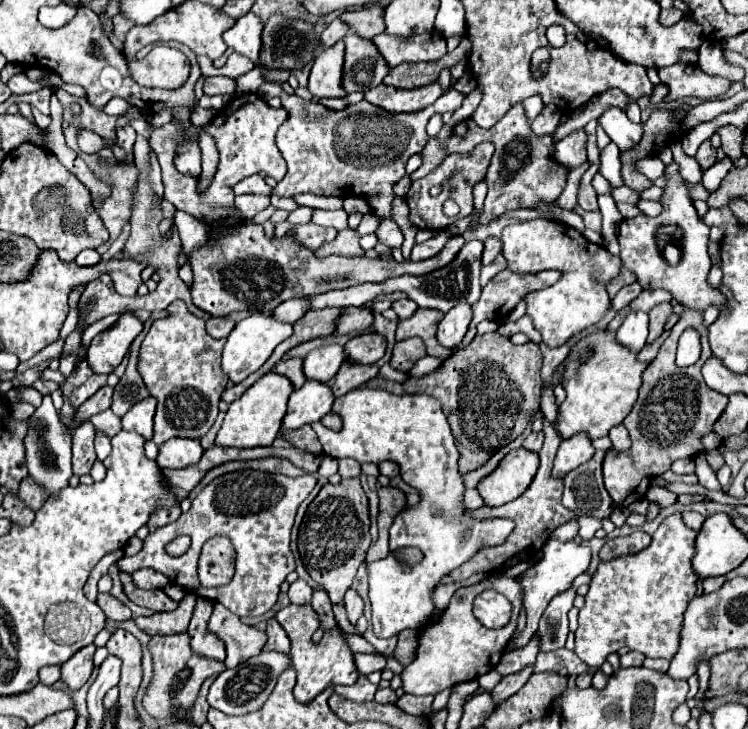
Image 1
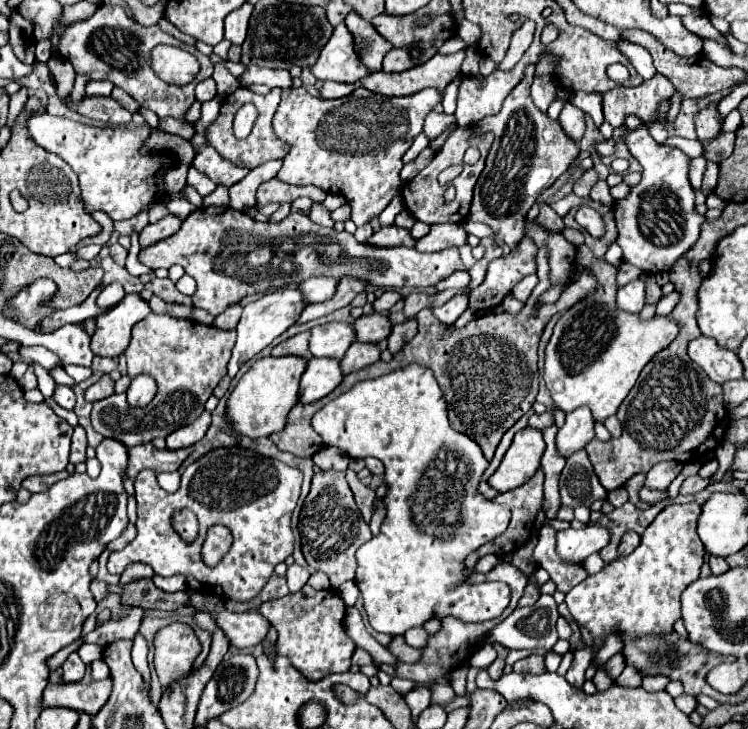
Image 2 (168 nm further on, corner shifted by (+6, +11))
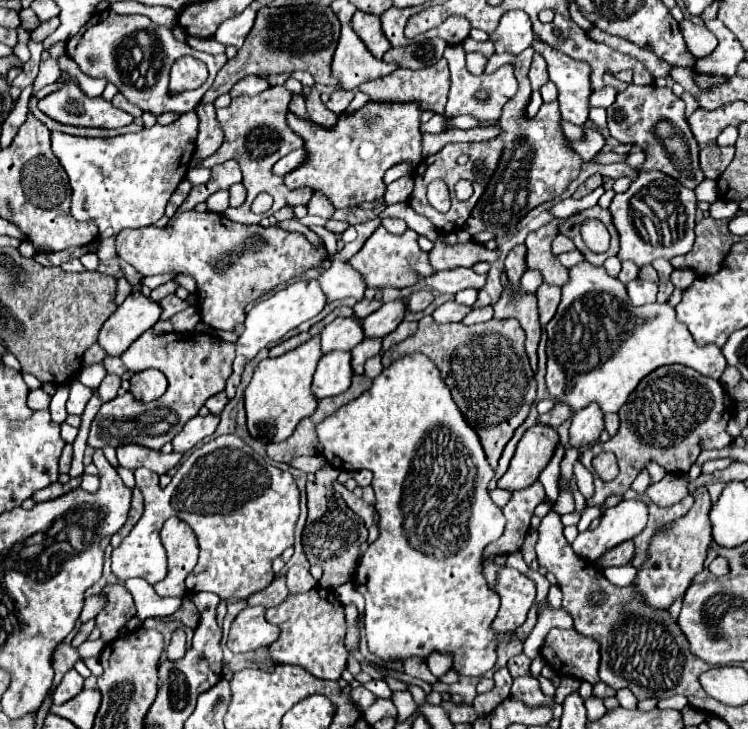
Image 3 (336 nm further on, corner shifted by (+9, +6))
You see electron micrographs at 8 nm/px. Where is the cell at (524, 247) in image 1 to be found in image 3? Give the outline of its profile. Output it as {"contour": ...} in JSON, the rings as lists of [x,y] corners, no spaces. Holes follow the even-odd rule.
{"contour":[[[570,250],[570,252],[566,252],[566,254],[560,254],[558,260],[560,260],[566,268],[572,268],[572,266],[576,266],[578,262],[584,262],[584,256],[582,256],[578,250]]]}

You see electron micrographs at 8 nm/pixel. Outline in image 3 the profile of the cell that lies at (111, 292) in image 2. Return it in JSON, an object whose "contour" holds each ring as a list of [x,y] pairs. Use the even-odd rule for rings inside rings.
{"contour":[[[162,274],[162,275],[154,275],[143,277],[141,280],[142,285],[148,286],[151,290],[156,288],[156,286],[160,286],[170,280],[175,278],[176,274]]]}

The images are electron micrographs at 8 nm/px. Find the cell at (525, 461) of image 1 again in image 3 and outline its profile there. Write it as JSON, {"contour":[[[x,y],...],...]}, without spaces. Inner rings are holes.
{"contour":[[[546,424],[528,428],[516,448],[508,472],[498,480],[498,486],[512,492],[532,486],[554,456],[558,442],[558,432]]]}

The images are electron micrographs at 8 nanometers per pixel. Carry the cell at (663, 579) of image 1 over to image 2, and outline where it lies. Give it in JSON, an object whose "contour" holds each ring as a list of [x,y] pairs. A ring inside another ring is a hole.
{"contour":[[[697,503],[667,505],[655,521],[641,535],[639,547],[627,555],[607,563],[599,573],[589,575],[575,585],[565,603],[581,627],[591,633],[593,645],[585,645],[573,653],[573,663],[565,679],[577,687],[585,681],[585,671],[595,653],[603,647],[605,637],[625,633],[633,639],[647,635],[669,635],[673,625],[681,619],[681,591],[699,577],[705,549],[697,537],[697,517],[701,507]]]}

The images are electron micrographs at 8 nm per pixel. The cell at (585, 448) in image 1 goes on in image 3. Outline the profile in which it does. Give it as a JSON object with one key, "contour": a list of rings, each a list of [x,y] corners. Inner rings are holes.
{"contour":[[[590,404],[580,412],[574,412],[570,426],[570,444],[574,448],[596,442],[604,430],[604,412],[598,404]]]}

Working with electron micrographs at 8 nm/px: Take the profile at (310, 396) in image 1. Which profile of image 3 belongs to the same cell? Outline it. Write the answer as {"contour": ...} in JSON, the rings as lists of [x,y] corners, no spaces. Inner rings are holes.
{"contour":[[[334,350],[328,352],[320,358],[318,370],[314,374],[314,384],[312,390],[316,398],[326,398],[326,396],[338,396],[346,388],[350,388],[352,382],[352,366],[350,366],[350,352]]]}

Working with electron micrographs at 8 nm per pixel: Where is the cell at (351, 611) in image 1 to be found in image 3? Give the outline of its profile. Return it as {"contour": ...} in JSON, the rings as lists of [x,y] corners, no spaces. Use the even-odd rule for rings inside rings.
{"contour":[[[316,586],[314,590],[308,590],[304,594],[288,594],[288,598],[280,606],[266,610],[266,620],[282,628],[280,638],[274,642],[274,646],[268,648],[270,658],[276,658],[282,664],[302,666],[322,680],[338,680],[346,670],[348,650],[344,646],[344,608],[332,590]]]}

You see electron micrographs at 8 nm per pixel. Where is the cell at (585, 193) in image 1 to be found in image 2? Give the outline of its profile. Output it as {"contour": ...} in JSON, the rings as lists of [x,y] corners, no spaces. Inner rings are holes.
{"contour":[[[591,169],[591,171],[585,171],[585,173],[575,181],[575,185],[573,185],[573,193],[585,201],[585,199],[589,199],[591,187],[593,187],[597,181],[599,181],[599,179],[597,179],[597,173],[595,173],[593,169]]]}

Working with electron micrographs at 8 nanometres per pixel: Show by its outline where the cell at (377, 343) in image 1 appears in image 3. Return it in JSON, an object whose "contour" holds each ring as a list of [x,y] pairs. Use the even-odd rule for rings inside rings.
{"contour":[[[390,300],[382,304],[376,312],[372,312],[368,318],[362,320],[364,334],[368,338],[384,338],[386,334],[394,332],[398,324],[404,320],[406,306],[402,300]]]}

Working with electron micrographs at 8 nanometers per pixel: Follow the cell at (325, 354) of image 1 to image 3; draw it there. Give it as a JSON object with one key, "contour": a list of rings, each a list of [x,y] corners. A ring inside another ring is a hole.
{"contour":[[[336,318],[322,330],[322,352],[352,350],[362,340],[364,330],[358,318]]]}

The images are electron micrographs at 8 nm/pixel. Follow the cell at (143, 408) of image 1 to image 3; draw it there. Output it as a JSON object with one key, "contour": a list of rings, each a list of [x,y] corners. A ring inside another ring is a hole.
{"contour":[[[154,368],[142,370],[130,378],[130,394],[142,402],[156,400],[162,392],[166,392],[166,388],[168,388],[166,376]]]}

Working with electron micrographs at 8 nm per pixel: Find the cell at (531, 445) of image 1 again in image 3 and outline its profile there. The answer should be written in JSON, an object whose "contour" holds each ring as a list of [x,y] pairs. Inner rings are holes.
{"contour":[[[556,402],[556,406],[554,406],[548,414],[542,414],[542,416],[538,418],[538,422],[546,424],[546,426],[552,426],[552,428],[558,428],[558,426],[564,424],[570,416],[572,416],[572,408],[566,406],[566,402]]]}

